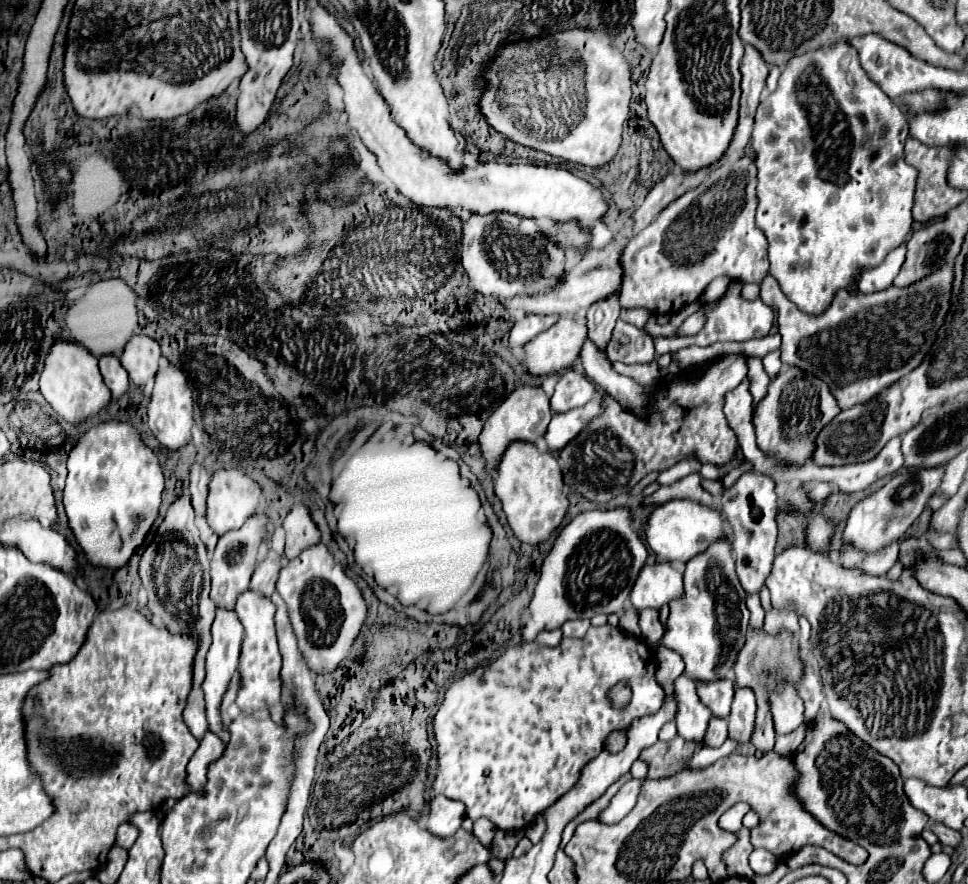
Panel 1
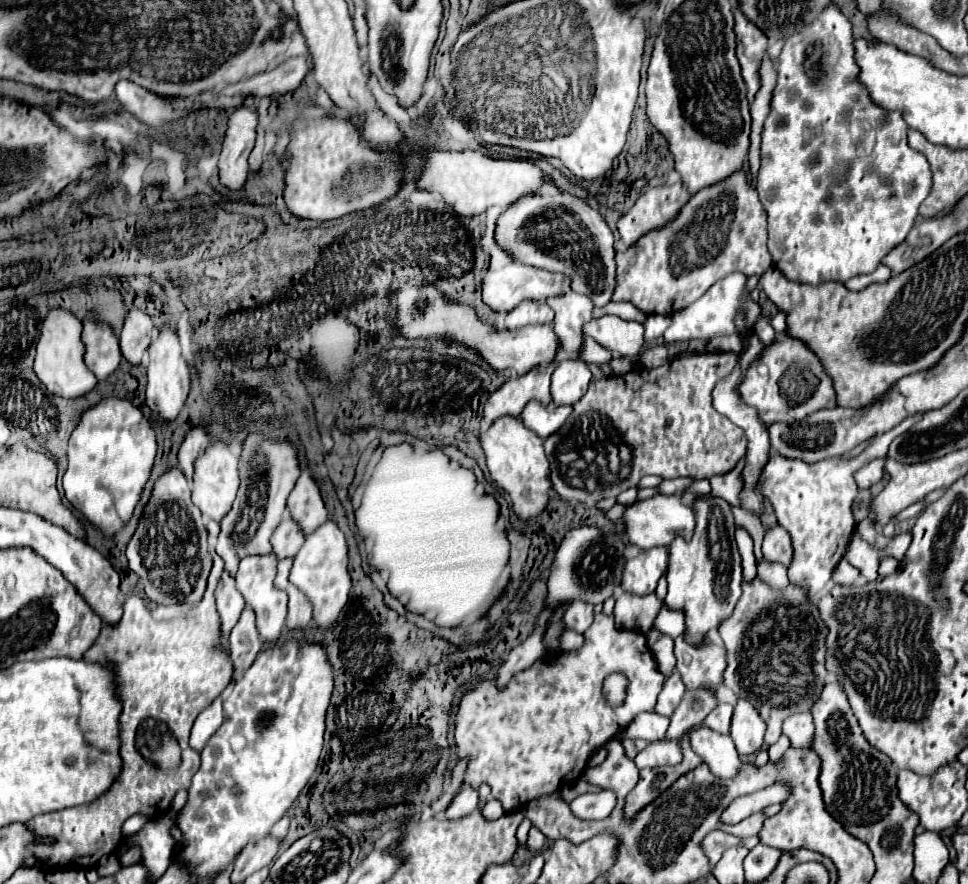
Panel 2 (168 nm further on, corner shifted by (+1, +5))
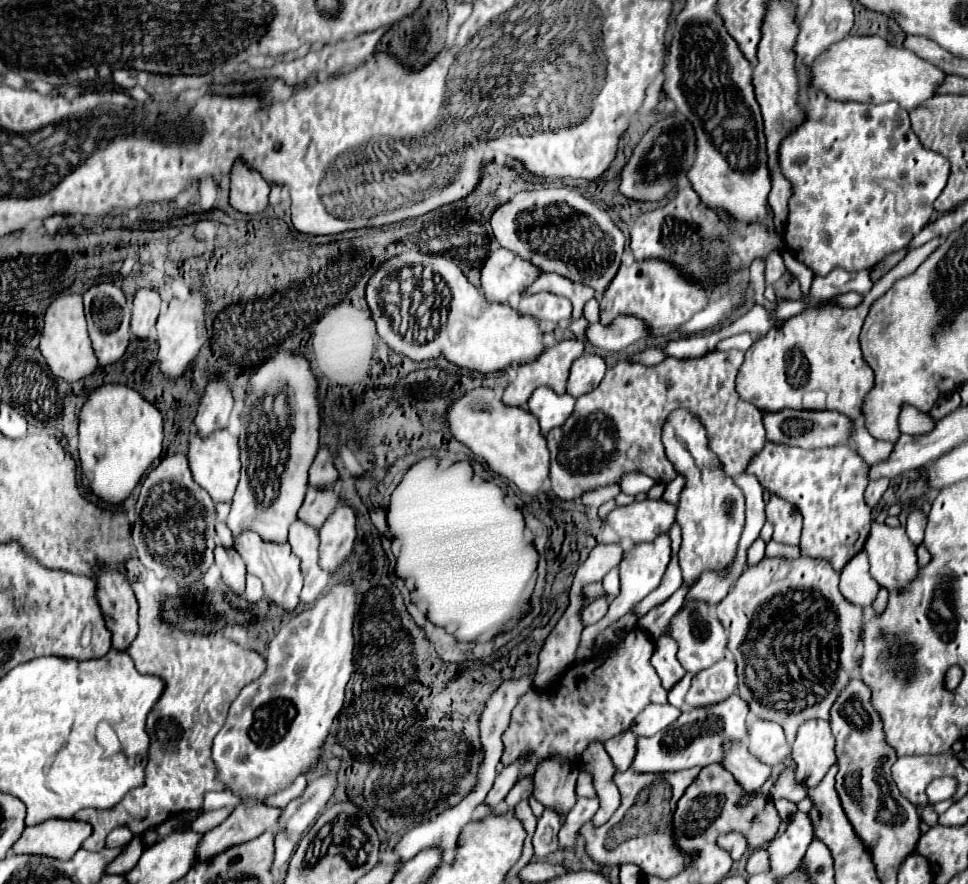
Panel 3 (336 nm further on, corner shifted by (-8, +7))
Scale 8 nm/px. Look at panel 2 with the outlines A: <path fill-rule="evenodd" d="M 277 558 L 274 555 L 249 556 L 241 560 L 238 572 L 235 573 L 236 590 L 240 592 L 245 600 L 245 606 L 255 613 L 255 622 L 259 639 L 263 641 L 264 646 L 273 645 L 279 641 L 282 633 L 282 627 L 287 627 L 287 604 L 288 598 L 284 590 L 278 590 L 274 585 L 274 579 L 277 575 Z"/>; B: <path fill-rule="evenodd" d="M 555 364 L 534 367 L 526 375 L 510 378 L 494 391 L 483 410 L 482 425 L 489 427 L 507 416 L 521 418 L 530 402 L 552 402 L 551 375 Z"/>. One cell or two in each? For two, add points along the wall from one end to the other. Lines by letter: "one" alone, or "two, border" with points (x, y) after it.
A: one
B: one

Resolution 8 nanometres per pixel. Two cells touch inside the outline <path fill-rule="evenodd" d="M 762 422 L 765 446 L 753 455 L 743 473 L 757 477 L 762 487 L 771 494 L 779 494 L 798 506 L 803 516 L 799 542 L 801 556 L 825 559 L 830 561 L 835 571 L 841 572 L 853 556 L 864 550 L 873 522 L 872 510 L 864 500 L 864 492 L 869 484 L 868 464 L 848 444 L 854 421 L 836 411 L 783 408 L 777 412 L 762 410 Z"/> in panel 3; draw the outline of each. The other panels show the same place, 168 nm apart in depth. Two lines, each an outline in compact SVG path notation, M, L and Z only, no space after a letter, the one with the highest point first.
M783 408L777 412L762 410L762 422L766 441L807 450L835 447L835 445L848 442L854 425L852 419L836 411L808 411L790 408Z
M766 441L763 449L753 455L743 473L757 477L762 487L771 494L779 494L798 506L803 516L803 530L799 542L801 556L825 559L830 561L835 571L841 572L853 556L864 550L873 522L872 510L864 500L864 492L869 484L868 464L858 457L848 442L835 445L835 447L807 450Z

